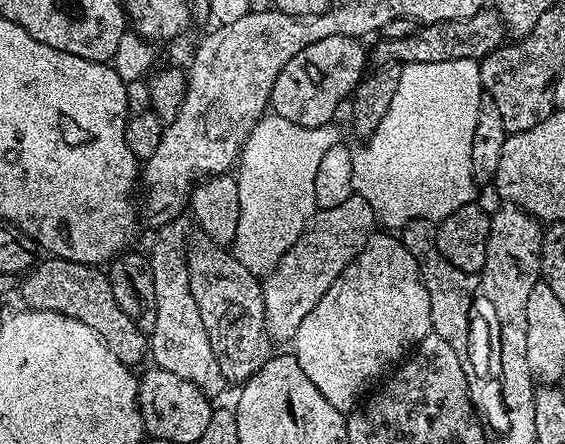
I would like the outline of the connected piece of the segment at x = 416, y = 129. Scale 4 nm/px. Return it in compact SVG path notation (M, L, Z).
M455 59L447 63L411 63L404 66L403 84L399 91L395 91L395 99L391 99L391 107L387 107L387 115L383 115L383 123L373 132L373 136L364 142L362 149L354 148L353 155L353 188L356 196L367 199L373 208L373 216L381 221L386 230L400 231L409 221L431 221L439 223L451 211L459 211L459 207L470 204L474 200L473 189L475 182L471 171L471 139L475 135L475 119L479 115L479 107L483 90L481 87L481 66L471 59Z

